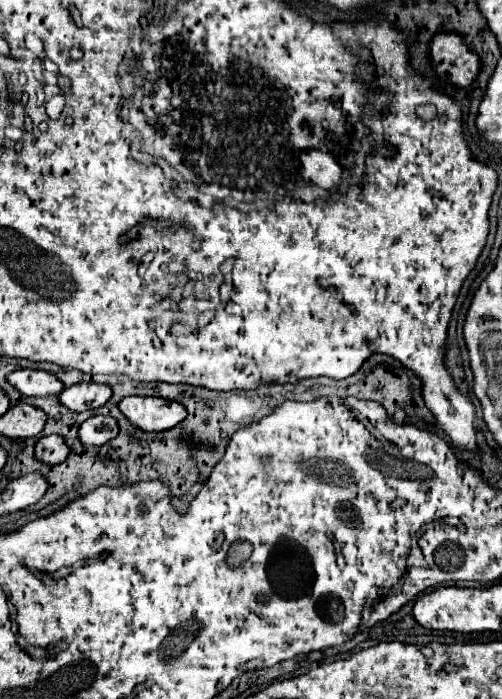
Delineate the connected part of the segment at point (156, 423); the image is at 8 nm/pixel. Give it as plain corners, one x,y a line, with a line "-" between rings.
128,396
120,402
120,410
136,428
144,432
170,430
186,418
184,404
150,396

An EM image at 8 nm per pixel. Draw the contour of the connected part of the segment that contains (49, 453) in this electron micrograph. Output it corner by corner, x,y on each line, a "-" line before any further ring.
60,434
42,436
36,442
36,456
38,456
38,460
42,460
46,464
60,464
62,460
66,460
68,454
70,454
70,448

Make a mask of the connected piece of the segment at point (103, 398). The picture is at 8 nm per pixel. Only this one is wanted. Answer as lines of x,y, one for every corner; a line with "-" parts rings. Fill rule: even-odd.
80,382
66,388
58,398
62,400
62,404
66,404
66,408
74,412
86,412
104,406
110,396
112,396
112,388
108,384

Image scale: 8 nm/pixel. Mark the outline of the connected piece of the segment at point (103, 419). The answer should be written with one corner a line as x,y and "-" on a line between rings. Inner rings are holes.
94,416
94,418
88,418
80,424
80,440
84,444
90,444
90,446
102,446
106,442
110,442
116,434
118,434
118,424
114,418
108,418
108,416
-
104,424
104,430
98,430
98,426

